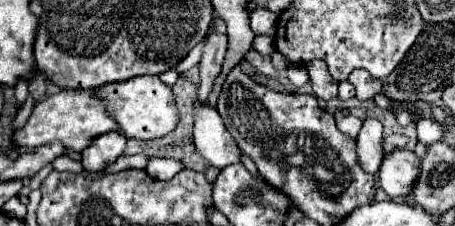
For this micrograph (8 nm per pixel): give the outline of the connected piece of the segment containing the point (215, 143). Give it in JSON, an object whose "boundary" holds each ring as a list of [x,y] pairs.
{"boundary":[[[194,102],[194,142],[196,150],[210,162],[210,166],[226,168],[240,162],[240,148],[222,124],[218,110],[208,104]]]}

